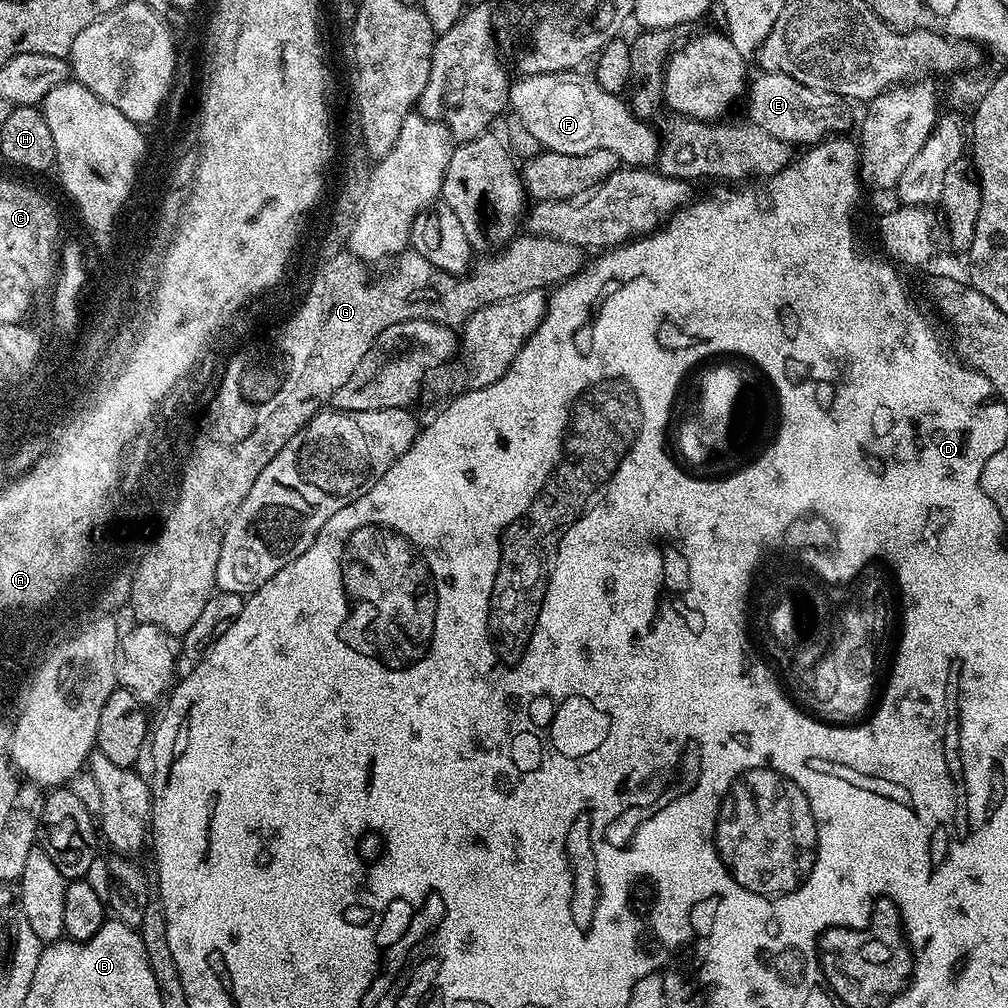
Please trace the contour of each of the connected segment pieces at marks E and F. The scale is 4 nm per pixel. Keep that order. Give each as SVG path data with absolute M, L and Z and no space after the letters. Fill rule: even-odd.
M760 72L759 75L756 77L756 75L751 79L751 82L749 83L749 86L746 90L746 103L748 100L748 104L746 106L748 110L748 116L747 119L756 125L756 127L765 130L768 134L771 134L774 136L774 138L780 138L782 141L786 141L788 144L793 146L811 146L816 143L821 142L823 139L827 139L830 135L837 135L837 134L844 134L847 133L849 130L848 128L851 126L853 127L854 124L854 116L852 120L852 112L848 106L849 101L840 95L834 94L832 91L826 91L826 90L818 90L816 87L810 87L806 86L804 83L798 82L797 79L790 78L789 75L782 74L781 72Z
M573 70L571 72L547 72L546 74L534 74L533 76L521 75L519 77L520 81L513 83L508 90L508 104L510 108L516 111L516 116L520 119L519 127L523 131L528 132L534 137L537 145L541 149L547 150L549 152L557 152L558 154L590 154L590 150L610 150L610 154L614 154L619 158L621 165L631 166L634 168L647 168L649 166L655 165L656 163L656 153L658 151L658 132L655 127L651 128L649 121L647 119L641 118L636 115L632 110L631 103L623 95L615 96L609 92L604 92L602 86L598 86L595 75L589 74L588 76L584 73L584 70Z

